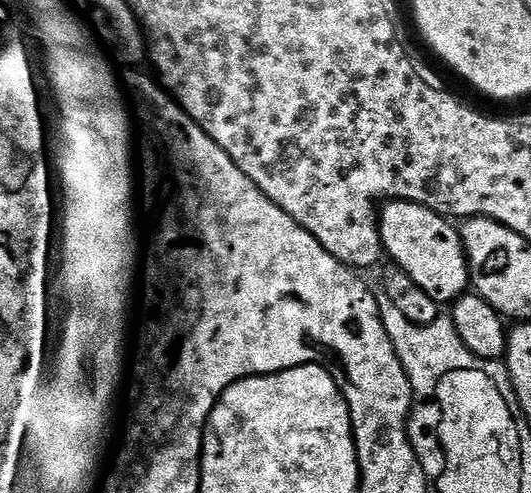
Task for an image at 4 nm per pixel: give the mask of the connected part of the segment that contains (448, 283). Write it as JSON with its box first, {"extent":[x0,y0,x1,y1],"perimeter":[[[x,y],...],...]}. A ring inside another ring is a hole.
{"extent":[379,207,471,305],"perimeter":[[[424,207],[422,211],[417,211],[417,223],[379,223],[381,229],[381,241],[388,258],[402,269],[418,288],[422,287],[433,299],[438,299],[446,305],[466,294],[471,287],[471,271],[469,275],[469,263],[465,252],[465,245],[461,240],[461,232],[448,218],[442,217],[435,211]]]}

